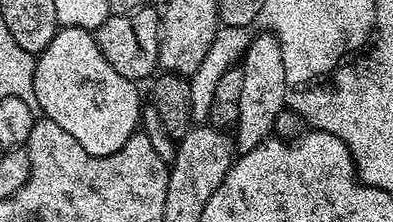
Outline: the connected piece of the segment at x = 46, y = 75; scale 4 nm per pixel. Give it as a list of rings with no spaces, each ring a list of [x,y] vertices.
[[[79,27],[61,28],[34,65],[37,110],[45,118],[56,121],[64,133],[72,133],[93,155],[116,153],[135,134],[140,123],[140,102],[134,87],[137,86],[131,80],[120,77],[104,61],[97,38]]]

